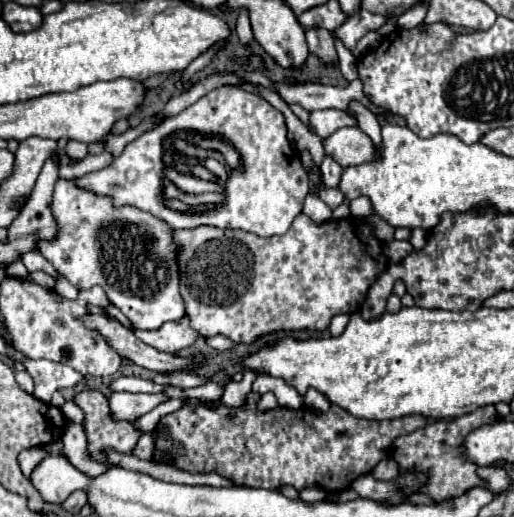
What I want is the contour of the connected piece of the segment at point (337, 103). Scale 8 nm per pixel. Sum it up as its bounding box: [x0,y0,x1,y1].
[272,79,386,113]

